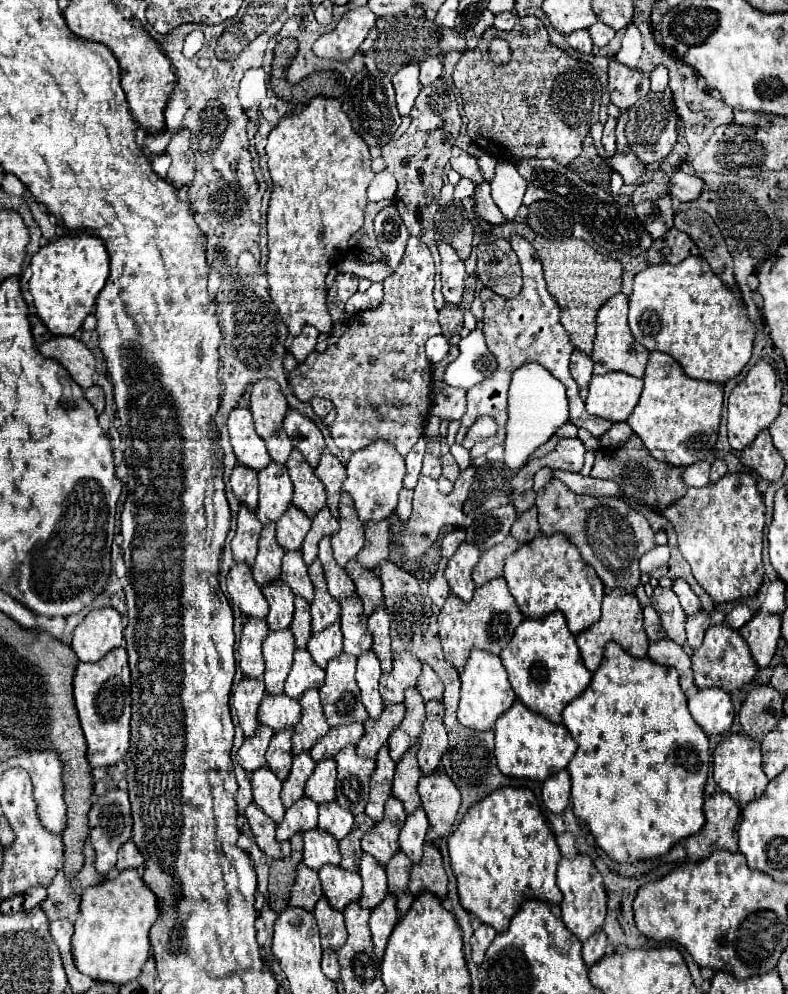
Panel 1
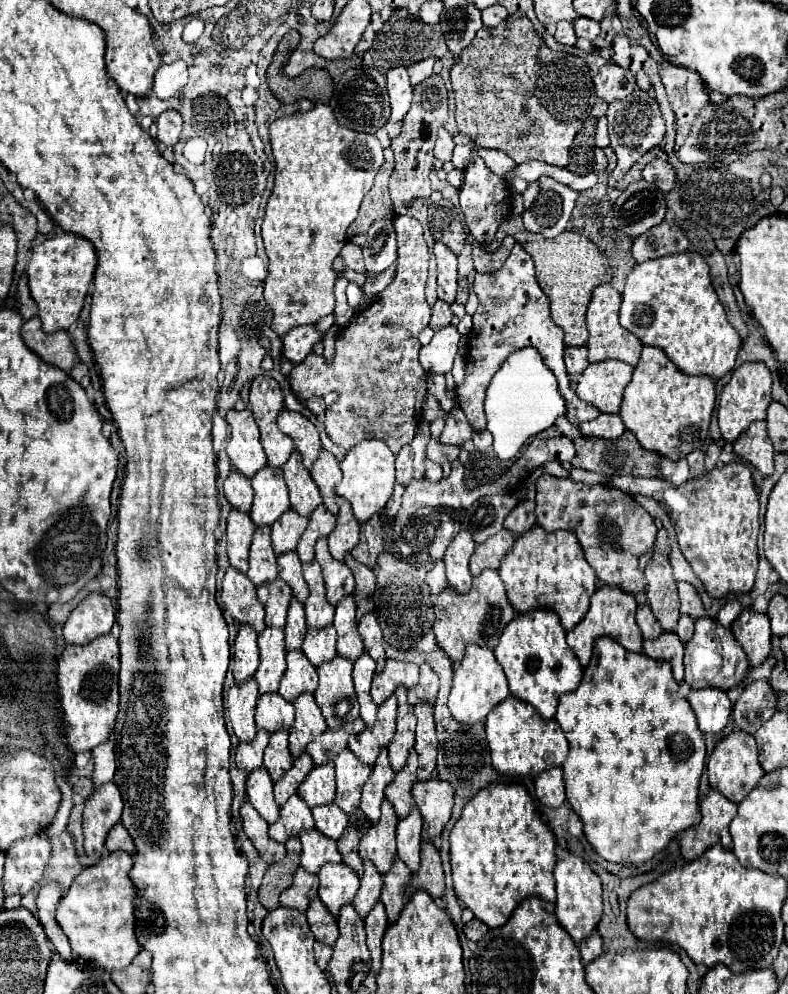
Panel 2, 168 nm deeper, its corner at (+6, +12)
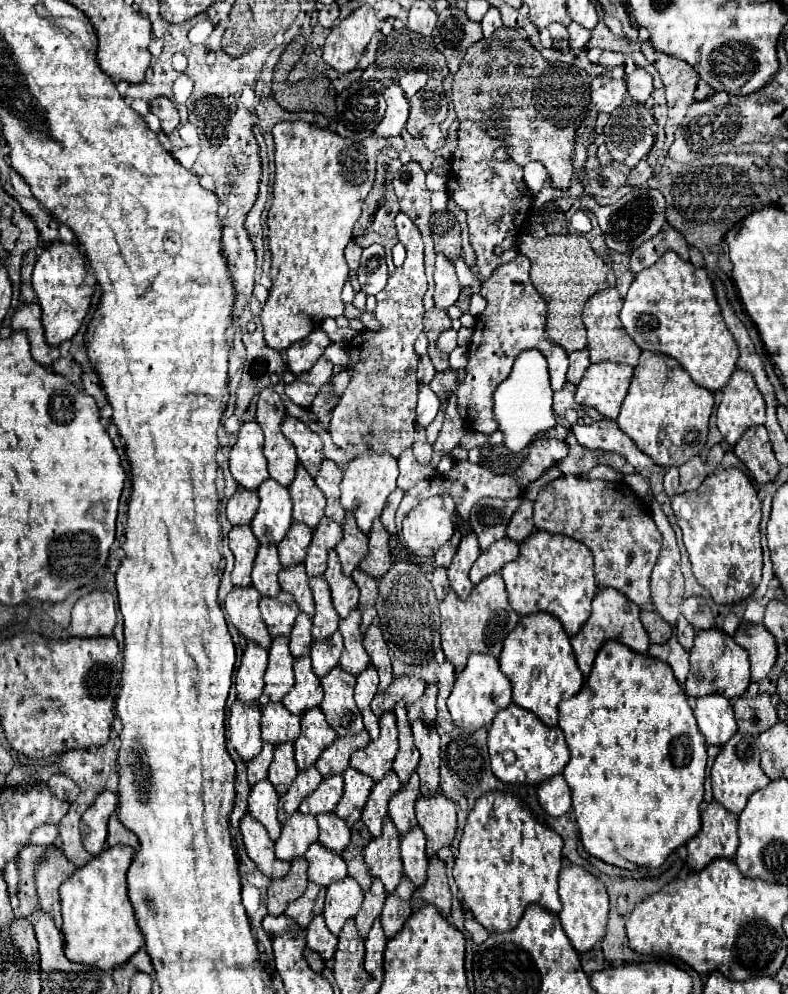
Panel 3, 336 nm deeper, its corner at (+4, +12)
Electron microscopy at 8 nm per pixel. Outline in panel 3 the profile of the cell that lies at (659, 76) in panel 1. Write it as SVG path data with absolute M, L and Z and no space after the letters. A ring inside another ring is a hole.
M635 69L631 75L625 77L629 97L637 103L645 103L653 91L653 79L645 69Z

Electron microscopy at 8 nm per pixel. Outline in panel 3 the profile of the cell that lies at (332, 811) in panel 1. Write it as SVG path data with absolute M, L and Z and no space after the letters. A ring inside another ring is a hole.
M323 813L317 817L319 823L319 843L333 853L341 853L349 845L351 831L335 813Z

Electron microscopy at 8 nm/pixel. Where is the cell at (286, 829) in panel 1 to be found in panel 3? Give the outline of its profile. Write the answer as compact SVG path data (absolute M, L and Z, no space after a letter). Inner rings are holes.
M293 813L287 823L281 829L281 837L275 843L275 855L281 861L293 861L295 857L303 857L311 843L315 843L319 837L317 821L313 815Z

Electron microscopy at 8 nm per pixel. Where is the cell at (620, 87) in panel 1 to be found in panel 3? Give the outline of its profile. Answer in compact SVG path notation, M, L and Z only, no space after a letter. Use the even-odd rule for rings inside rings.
M595 77L591 83L591 101L599 113L611 113L627 95L627 85L623 79Z

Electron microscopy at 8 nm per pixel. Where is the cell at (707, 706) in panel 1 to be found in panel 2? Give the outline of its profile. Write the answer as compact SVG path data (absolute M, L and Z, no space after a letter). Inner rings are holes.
M717 687L691 689L689 705L703 733L719 733L725 729L731 715L731 703L723 689Z

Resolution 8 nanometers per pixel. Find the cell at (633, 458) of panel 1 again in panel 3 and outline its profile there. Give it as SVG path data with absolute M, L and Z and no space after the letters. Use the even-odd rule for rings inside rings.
M573 435L567 437L565 441L569 445L569 453L563 461L557 463L559 471L563 475L569 475L569 473L575 473L575 475L581 475L581 473L589 473L595 465L609 465L617 471L621 471L621 467L625 465L625 457L617 455L617 453L607 453L607 451L591 451L591 449L585 449L577 443L577 439Z

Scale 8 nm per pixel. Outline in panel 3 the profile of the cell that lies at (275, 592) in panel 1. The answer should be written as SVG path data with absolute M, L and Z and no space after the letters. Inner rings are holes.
M281 591L277 597L263 597L259 603L259 609L271 637L279 637L279 635L289 637L293 629L293 621L299 613L291 593Z

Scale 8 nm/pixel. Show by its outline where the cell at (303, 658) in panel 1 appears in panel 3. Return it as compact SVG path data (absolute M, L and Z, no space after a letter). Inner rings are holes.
M299 657L295 661L295 687L281 701L293 715L303 715L307 709L319 707L323 701L323 689L317 675L311 671L311 659Z

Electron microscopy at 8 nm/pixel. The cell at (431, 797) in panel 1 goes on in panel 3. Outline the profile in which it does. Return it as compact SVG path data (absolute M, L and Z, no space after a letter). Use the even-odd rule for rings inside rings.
M443 793L429 799L417 799L415 805L417 823L427 837L427 855L433 857L441 847L449 847L457 833L455 803Z

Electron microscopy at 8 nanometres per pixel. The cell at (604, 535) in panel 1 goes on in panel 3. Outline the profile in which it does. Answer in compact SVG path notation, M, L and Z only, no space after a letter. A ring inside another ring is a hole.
M561 475L551 487L537 495L535 527L569 535L587 545L595 557L595 579L599 587L613 587L639 607L649 601L649 577L661 551L661 533L645 511L645 501L639 499L629 485Z

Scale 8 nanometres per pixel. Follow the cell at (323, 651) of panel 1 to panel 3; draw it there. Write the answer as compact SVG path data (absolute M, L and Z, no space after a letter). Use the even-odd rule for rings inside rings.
M339 631L325 641L313 641L313 649L311 649L313 673L317 677L323 677L327 671L337 667L341 651L343 651L343 637Z

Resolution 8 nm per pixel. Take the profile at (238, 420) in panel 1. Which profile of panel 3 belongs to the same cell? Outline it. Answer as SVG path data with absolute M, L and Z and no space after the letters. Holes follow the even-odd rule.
M251 421L239 429L239 439L229 451L229 467L235 481L249 491L257 491L263 481L269 479L267 461L263 455L263 431Z

